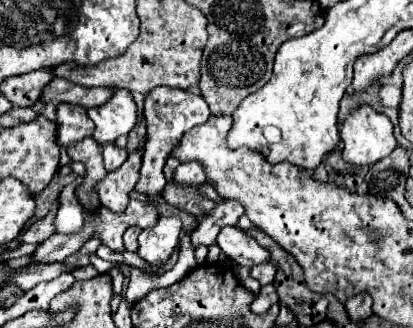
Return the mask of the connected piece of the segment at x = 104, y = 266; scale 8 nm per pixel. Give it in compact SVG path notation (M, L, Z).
M96 253L90 254L90 264L93 265L99 273L107 273L113 267L117 267L122 270L124 266L128 266L121 263L104 261L99 258Z

